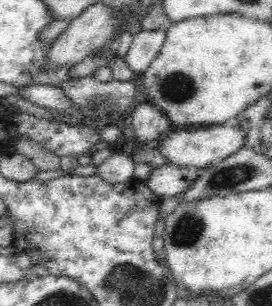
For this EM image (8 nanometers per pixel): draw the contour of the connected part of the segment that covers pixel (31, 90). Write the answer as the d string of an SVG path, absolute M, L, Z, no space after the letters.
M27 85L17 88L17 95L31 103L35 103L39 107L46 109L54 109L55 111L61 111L68 120L70 115L79 115L79 110L71 112L71 102L69 98L65 96L59 87L52 87L51 85Z

